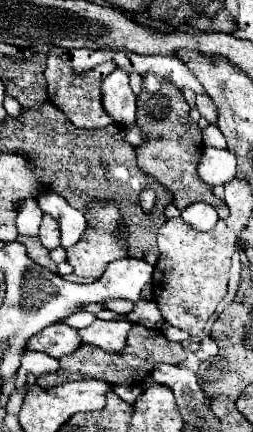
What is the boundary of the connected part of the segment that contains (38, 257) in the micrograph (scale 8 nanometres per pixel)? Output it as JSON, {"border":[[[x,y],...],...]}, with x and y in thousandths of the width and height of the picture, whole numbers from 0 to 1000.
{"border":[[[71,546],[71,556],[103,569],[103,579],[111,579],[111,593],[142,606],[142,611],[158,611],[158,616],[174,616],[182,625],[198,625],[198,630],[213,630],[221,634],[221,611],[206,606],[206,597],[198,597],[198,583],[158,565],[158,556],[150,551],[119,551],[119,546]]]}

